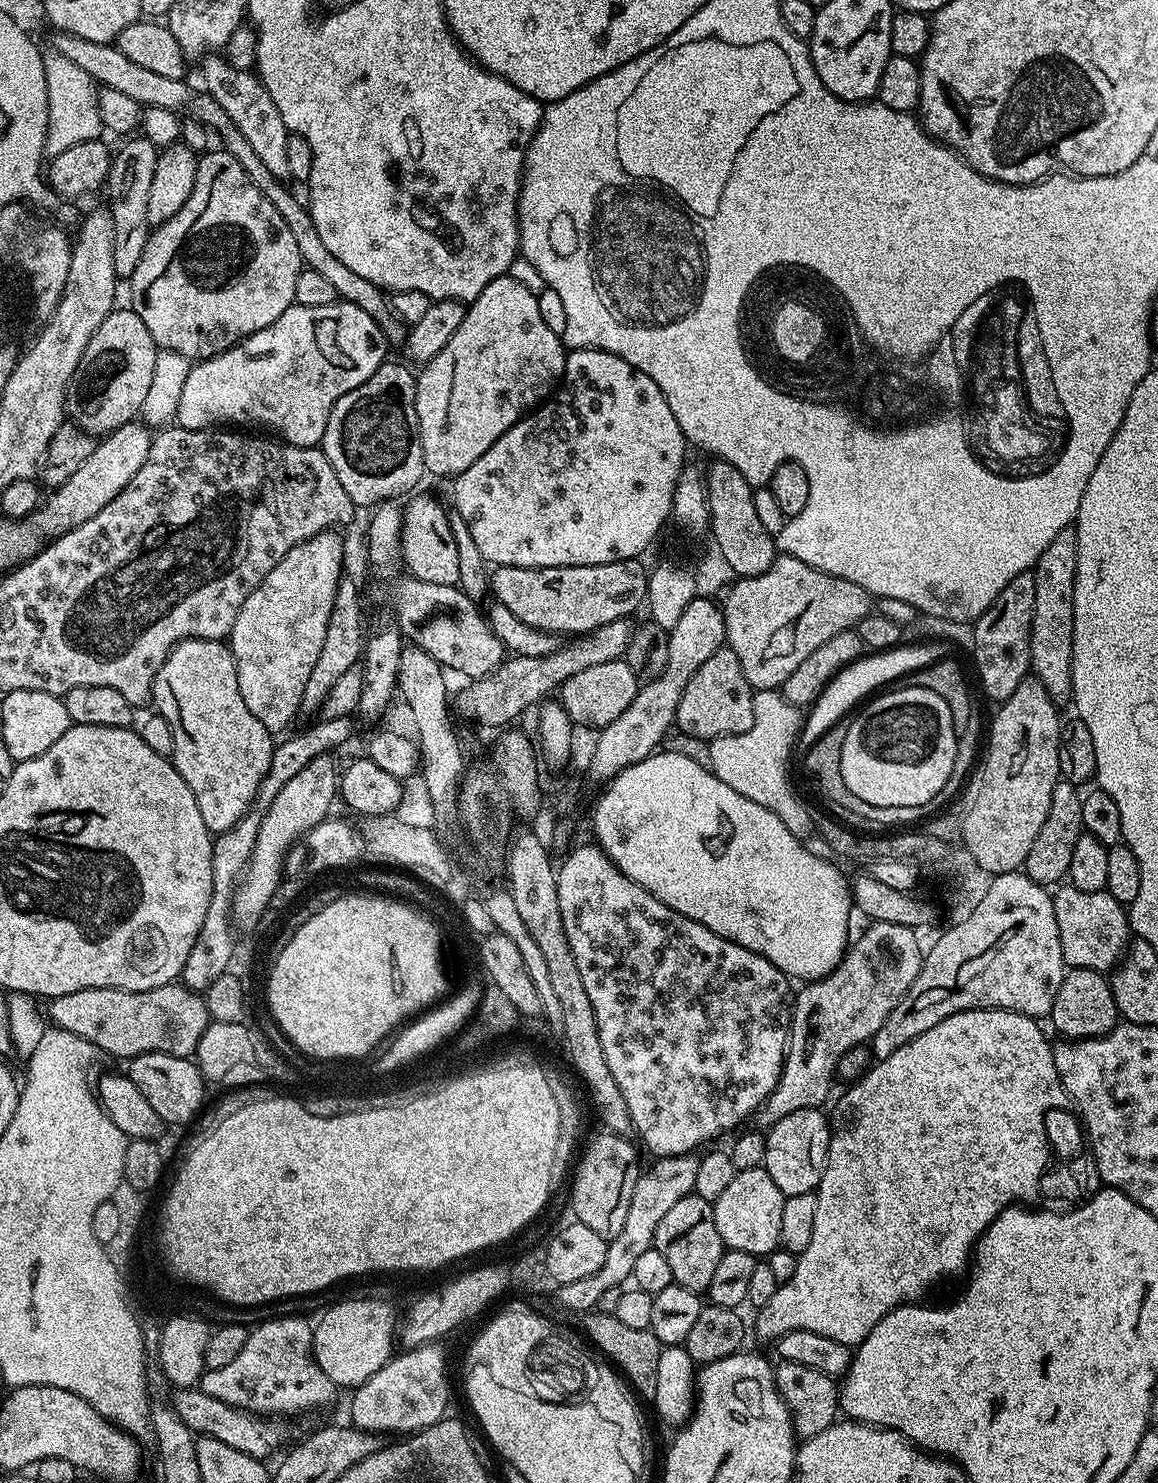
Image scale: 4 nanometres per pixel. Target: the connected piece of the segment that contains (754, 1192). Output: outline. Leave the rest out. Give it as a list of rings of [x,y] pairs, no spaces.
[[[763,1166],[737,1172],[734,1182],[726,1186],[723,1194],[718,1194],[712,1205],[714,1226],[718,1226],[725,1249],[742,1250],[757,1258],[767,1258],[777,1251],[782,1234],[784,1198],[782,1190],[774,1186],[774,1178],[770,1178]]]

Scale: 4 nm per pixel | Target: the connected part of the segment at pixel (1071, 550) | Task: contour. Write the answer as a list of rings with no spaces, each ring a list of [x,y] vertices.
[[[1069,526],[1056,535],[1054,542],[1042,550],[1034,569],[1034,614],[1030,634],[1031,671],[1035,679],[1046,686],[1046,690],[1057,701],[1067,701],[1072,694],[1072,635],[1074,634],[1074,578],[1078,566],[1078,542],[1076,529]]]

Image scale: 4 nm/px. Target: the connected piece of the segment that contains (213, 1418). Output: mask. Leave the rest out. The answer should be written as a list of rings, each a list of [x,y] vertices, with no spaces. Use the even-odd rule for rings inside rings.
[[[196,1386],[176,1388],[173,1393],[170,1407],[194,1434],[218,1438],[218,1442],[226,1442],[226,1446],[234,1446],[234,1450],[242,1450],[242,1454],[250,1454],[256,1460],[267,1461],[271,1452],[279,1453],[285,1447],[288,1428],[283,1419],[269,1418],[247,1408],[237,1408],[235,1404],[218,1402],[218,1398],[210,1398],[210,1394],[201,1392]]]

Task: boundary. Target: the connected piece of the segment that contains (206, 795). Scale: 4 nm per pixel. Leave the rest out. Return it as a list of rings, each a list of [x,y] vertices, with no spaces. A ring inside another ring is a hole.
[[[179,640],[168,651],[168,657],[162,662],[162,666],[154,678],[151,703],[153,705],[156,704],[155,711],[162,718],[166,718],[166,722],[174,734],[174,750],[170,759],[176,765],[178,774],[182,774],[182,778],[186,778],[186,786],[190,786],[190,791],[194,794],[194,802],[198,802],[198,810],[202,814],[202,822],[206,822],[209,832],[213,834],[230,830],[244,817],[249,808],[251,808],[252,803],[256,800],[258,786],[262,782],[262,778],[266,778],[266,770],[270,770],[270,758],[272,757],[274,747],[273,733],[268,732],[266,726],[262,726],[262,722],[258,722],[258,718],[254,718],[254,714],[250,714],[250,709],[246,707],[246,702],[242,699],[240,687],[238,686],[238,670],[232,657],[231,647],[219,640]]]

